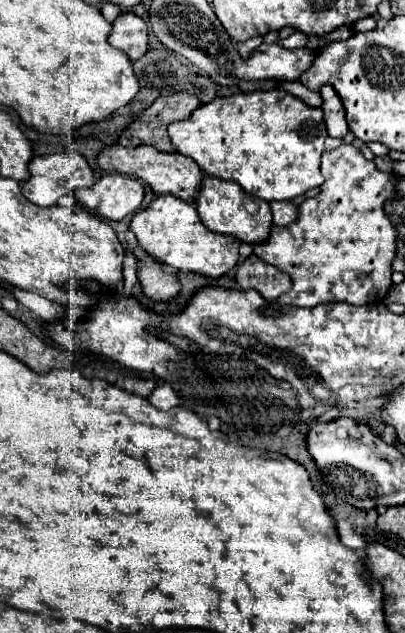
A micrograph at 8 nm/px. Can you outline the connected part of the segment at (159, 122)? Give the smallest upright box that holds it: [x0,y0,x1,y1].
[119,92,201,152]

